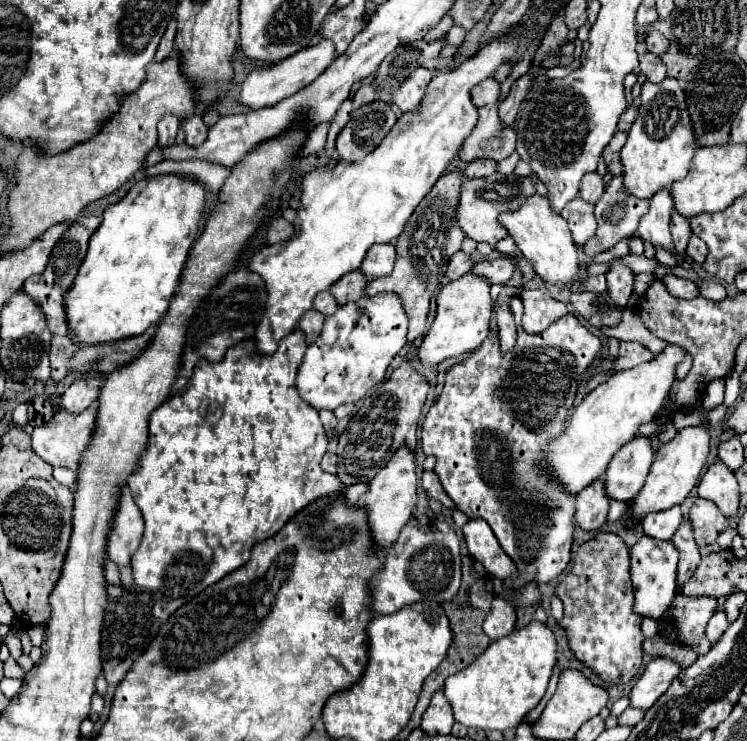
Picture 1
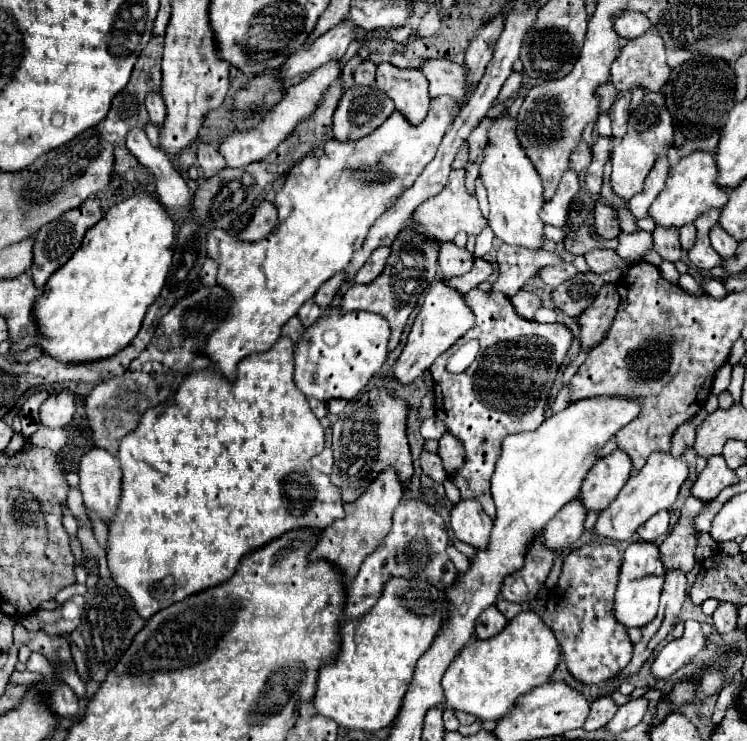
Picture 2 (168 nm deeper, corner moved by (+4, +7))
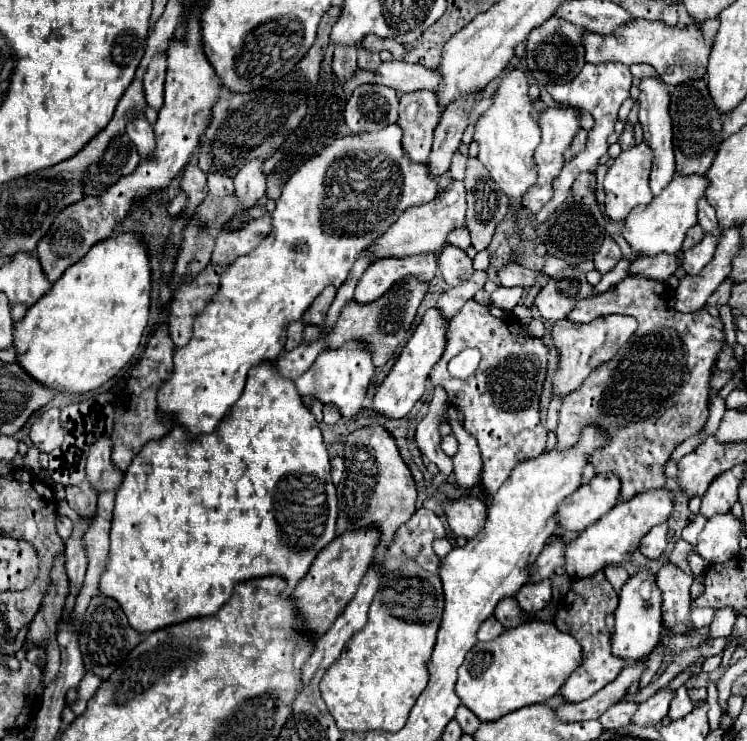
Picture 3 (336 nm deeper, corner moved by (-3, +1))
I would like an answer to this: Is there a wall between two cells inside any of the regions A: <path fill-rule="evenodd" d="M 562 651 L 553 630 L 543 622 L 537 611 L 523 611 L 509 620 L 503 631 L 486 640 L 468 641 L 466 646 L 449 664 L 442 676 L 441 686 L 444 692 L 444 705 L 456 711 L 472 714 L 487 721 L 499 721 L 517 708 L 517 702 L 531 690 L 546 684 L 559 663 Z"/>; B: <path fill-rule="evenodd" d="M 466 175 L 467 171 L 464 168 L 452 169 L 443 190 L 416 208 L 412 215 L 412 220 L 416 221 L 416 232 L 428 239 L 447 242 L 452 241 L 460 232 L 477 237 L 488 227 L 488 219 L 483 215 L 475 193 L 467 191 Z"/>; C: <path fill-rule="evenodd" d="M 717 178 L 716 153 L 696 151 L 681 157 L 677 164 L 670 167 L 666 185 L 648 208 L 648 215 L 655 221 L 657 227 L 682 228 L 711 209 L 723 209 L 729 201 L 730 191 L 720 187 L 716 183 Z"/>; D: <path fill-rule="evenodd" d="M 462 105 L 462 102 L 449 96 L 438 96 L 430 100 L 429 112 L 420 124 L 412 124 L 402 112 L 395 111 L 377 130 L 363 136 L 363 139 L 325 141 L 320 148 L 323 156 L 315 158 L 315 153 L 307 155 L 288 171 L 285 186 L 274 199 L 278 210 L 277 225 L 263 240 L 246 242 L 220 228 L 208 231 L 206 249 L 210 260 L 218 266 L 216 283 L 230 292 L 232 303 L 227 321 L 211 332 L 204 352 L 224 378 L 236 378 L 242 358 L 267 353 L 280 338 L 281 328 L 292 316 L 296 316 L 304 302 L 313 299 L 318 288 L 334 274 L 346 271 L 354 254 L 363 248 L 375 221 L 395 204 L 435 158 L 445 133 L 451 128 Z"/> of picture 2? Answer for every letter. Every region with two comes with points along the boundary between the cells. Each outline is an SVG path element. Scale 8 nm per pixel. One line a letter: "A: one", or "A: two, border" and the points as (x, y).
A: one
B: one
C: one
D: one

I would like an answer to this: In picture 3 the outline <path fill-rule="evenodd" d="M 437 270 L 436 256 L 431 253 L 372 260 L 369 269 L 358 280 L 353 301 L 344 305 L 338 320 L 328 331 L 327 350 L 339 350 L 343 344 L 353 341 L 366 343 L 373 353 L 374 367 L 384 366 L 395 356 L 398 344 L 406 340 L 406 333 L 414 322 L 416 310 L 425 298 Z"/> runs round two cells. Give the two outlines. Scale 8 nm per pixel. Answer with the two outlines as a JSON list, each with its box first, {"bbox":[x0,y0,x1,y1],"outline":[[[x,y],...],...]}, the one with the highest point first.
[{"bbox":[353,253,437,304],"outline":[[[431,253],[372,260],[369,269],[366,269],[358,280],[353,301],[370,304],[405,279],[417,279],[417,282],[429,285],[437,270],[436,256]]]},{"bbox":[327,279,429,367],"outline":[[[405,279],[396,283],[384,296],[370,304],[360,304],[350,301],[344,305],[336,323],[327,333],[327,350],[339,350],[348,342],[366,343],[373,353],[374,367],[384,366],[395,356],[398,344],[406,340],[406,333],[410,330],[416,313],[428,292],[429,285],[417,282],[417,279]]]}]

